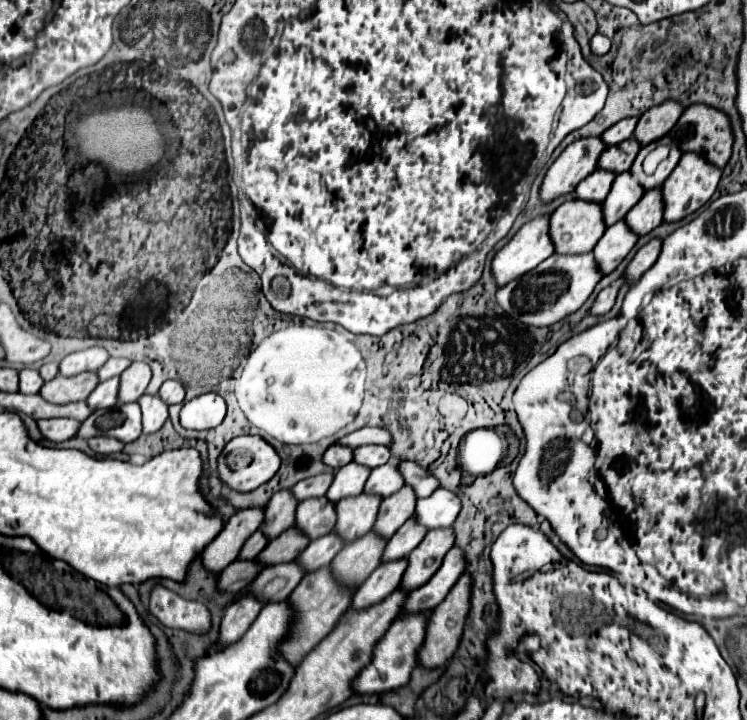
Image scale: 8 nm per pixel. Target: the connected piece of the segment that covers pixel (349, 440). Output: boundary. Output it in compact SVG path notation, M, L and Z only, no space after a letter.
M360 428L348 436L344 436L342 440L338 440L340 444L348 444L352 448L358 448L358 446L364 446L364 444L382 444L382 446L390 446L394 440L392 440L392 434L384 428Z

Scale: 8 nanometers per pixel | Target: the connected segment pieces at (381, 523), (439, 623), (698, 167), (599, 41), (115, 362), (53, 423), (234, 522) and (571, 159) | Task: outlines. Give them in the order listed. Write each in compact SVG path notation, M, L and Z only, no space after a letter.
M402 486L400 492L384 498L382 506L380 506L380 514L376 518L374 530L378 534L384 534L384 538L394 536L394 532L414 514L416 510L416 492L412 486Z
M464 574L454 584L454 588L446 596L446 600L434 608L434 612L430 616L428 630L426 630L426 640L422 644L422 650L418 650L418 664L426 666L426 668L440 668L452 658L452 654L456 652L456 648L460 644L466 616L470 612L470 590L472 590L472 578L468 574Z
M684 152L678 166L672 170L672 174L662 184L664 204L666 204L664 220L666 222L676 222L676 220L682 220L684 216L696 212L698 208L702 208L712 198L712 194L716 192L720 176L722 176L722 170L718 166L710 164L702 154Z
M596 34L596 38L592 38L592 52L604 56L608 50L610 50L610 38L606 38L604 34Z
M110 358L100 370L98 370L98 378L100 380L108 380L112 376L120 376L132 362L128 358Z
M50 418L50 420L38 420L38 428L50 442L64 442L76 436L80 422L72 418Z
M264 508L238 510L224 530L204 548L202 564L210 572L222 572L230 562L234 562L244 546L244 542L260 528L264 522Z
M600 136L596 138L582 138L566 146L566 150L554 160L548 168L540 196L542 200L550 202L562 194L574 192L574 188L596 170L600 154L606 150L606 144Z

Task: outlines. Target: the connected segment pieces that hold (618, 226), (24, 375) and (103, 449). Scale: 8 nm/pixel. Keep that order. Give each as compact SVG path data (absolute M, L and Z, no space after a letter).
M618 220L610 228L606 228L604 236L594 248L596 262L600 262L600 268L604 274L610 274L634 248L638 236L628 228L626 220Z
M24 368L20 370L20 392L24 394L36 394L40 392L44 380L40 378L36 368Z
M94 436L94 438L88 438L88 446L96 454L102 454L102 456L110 456L110 454L122 452L122 448L124 448L124 444L120 440L110 438L110 436Z

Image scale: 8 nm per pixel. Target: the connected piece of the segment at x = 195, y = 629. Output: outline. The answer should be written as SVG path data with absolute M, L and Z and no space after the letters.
M164 586L152 590L150 612L168 628L180 628L192 634L208 634L212 628L212 616L204 604L188 602Z

